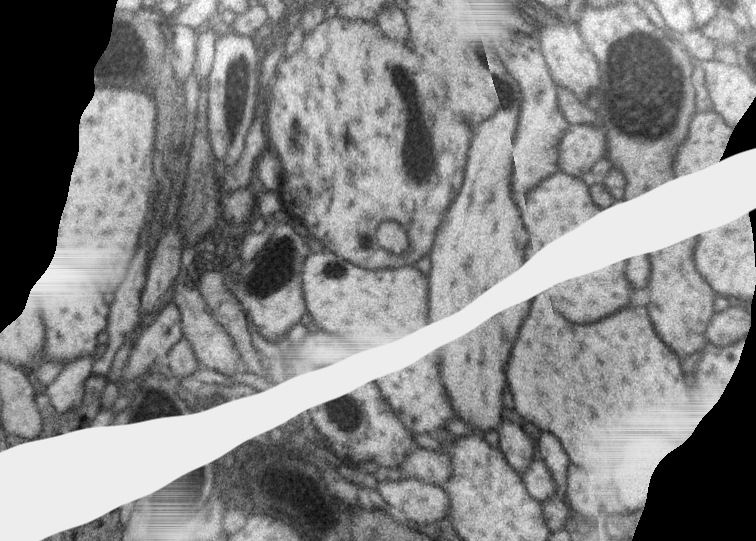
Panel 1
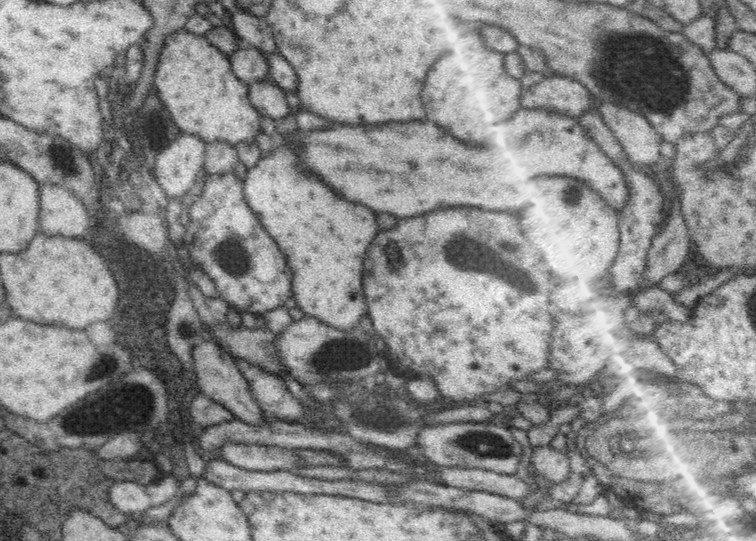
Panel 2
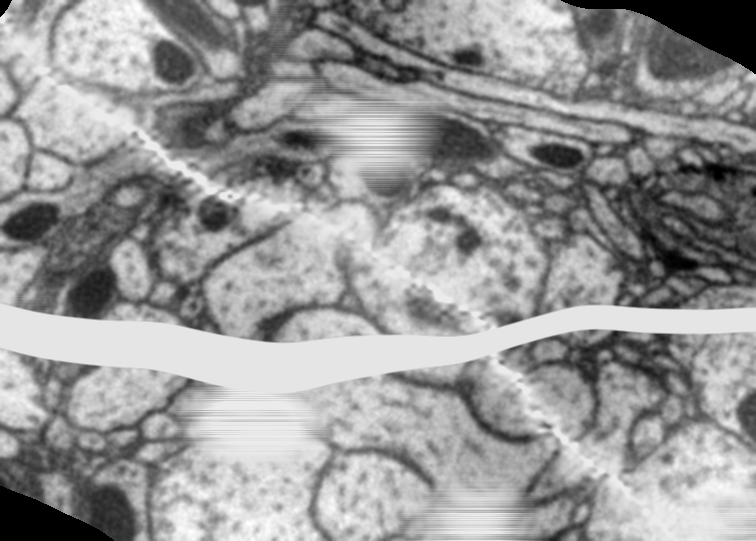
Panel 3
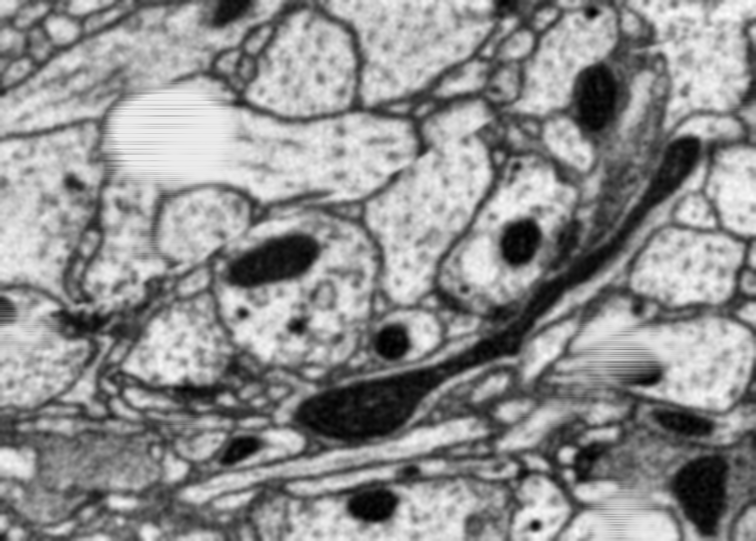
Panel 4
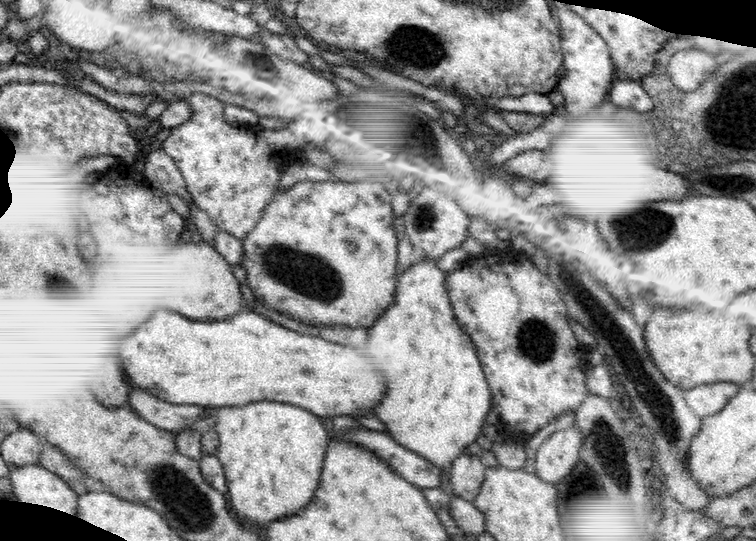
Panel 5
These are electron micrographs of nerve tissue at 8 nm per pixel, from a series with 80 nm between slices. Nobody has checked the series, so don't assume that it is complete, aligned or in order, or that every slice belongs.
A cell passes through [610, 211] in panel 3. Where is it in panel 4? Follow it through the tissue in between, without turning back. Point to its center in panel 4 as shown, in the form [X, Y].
[139, 399]

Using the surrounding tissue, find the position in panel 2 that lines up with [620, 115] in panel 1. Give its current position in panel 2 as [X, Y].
[601, 79]

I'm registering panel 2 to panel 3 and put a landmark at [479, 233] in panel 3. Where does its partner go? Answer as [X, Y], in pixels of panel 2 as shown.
[461, 338]

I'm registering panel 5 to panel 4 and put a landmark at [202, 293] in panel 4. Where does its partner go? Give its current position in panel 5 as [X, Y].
[231, 228]

